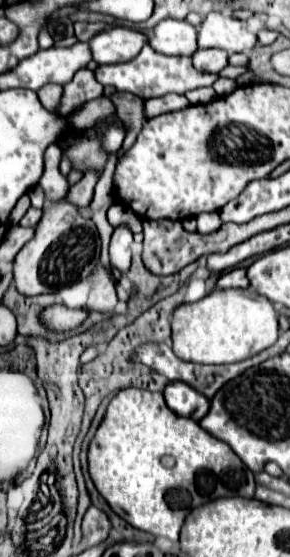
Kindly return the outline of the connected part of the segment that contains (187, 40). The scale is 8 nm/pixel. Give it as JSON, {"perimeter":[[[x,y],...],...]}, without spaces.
{"perimeter":[[[163,19],[155,25],[149,45],[163,55],[193,55],[197,49],[197,31],[187,21]]]}

